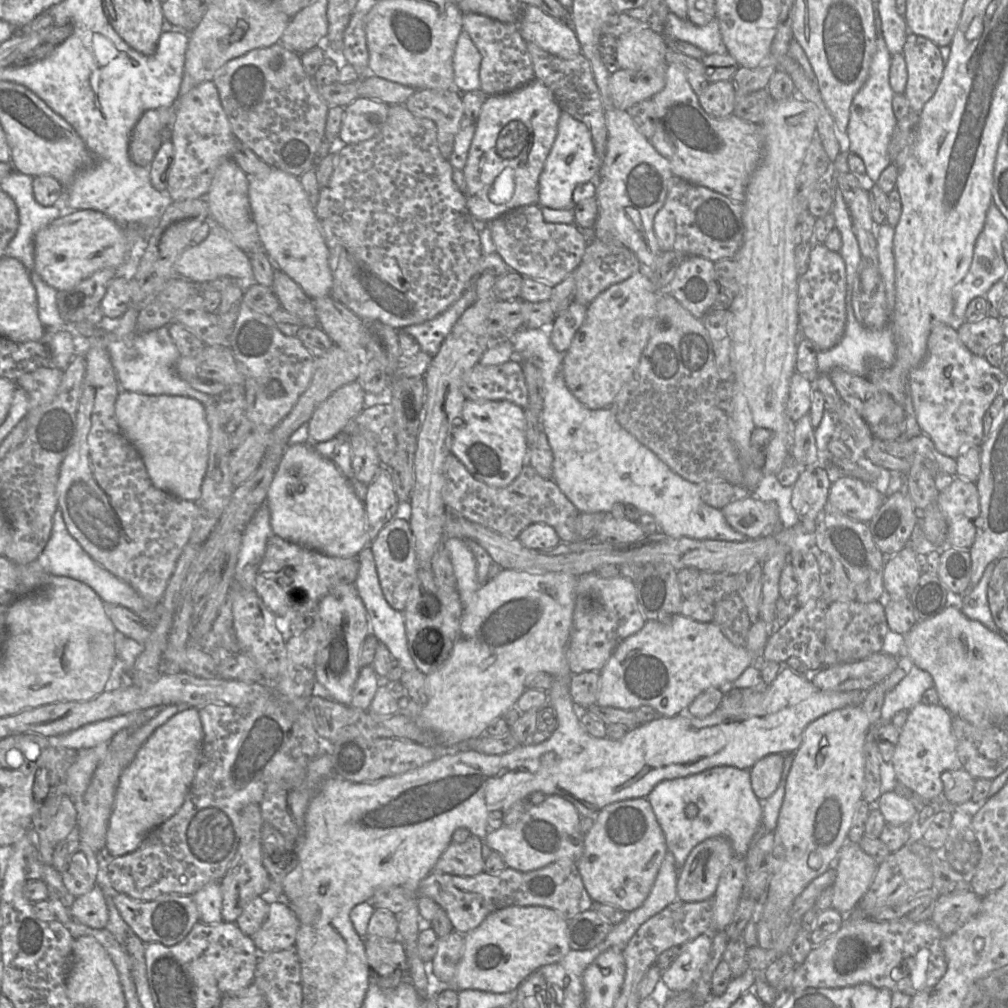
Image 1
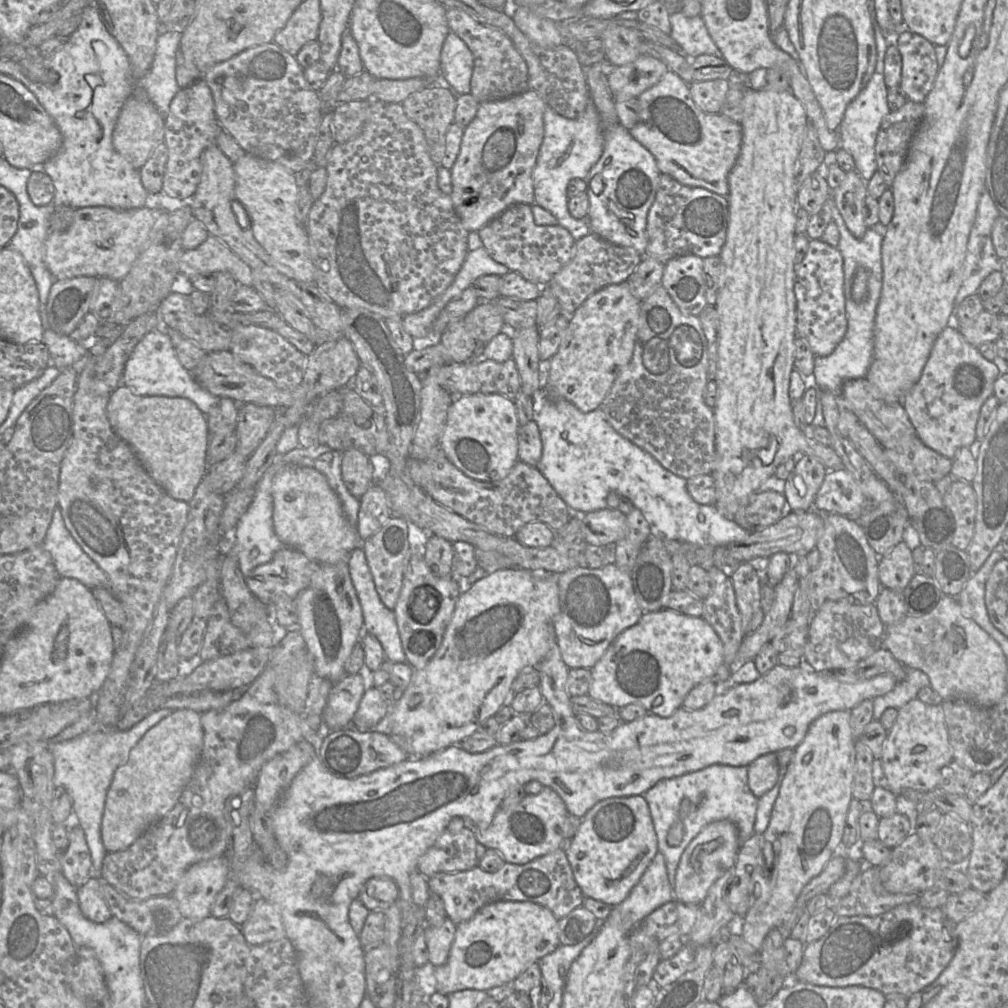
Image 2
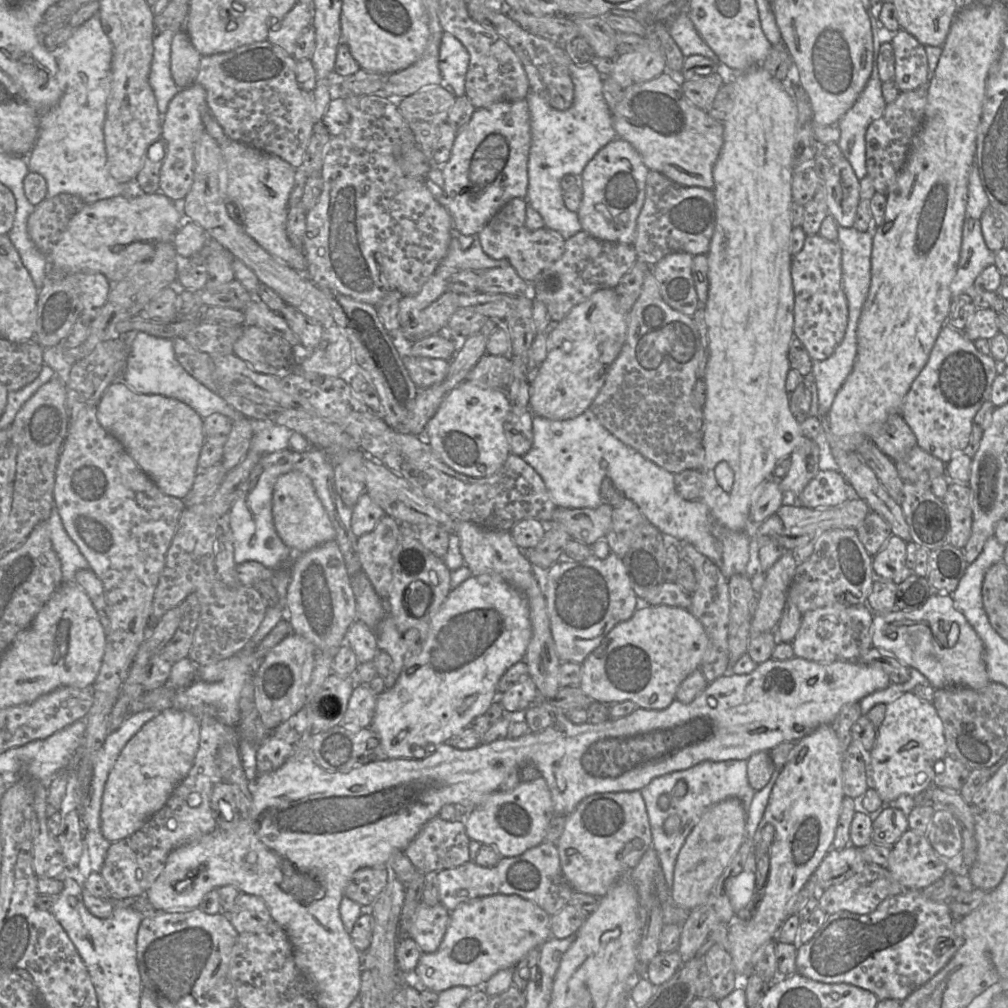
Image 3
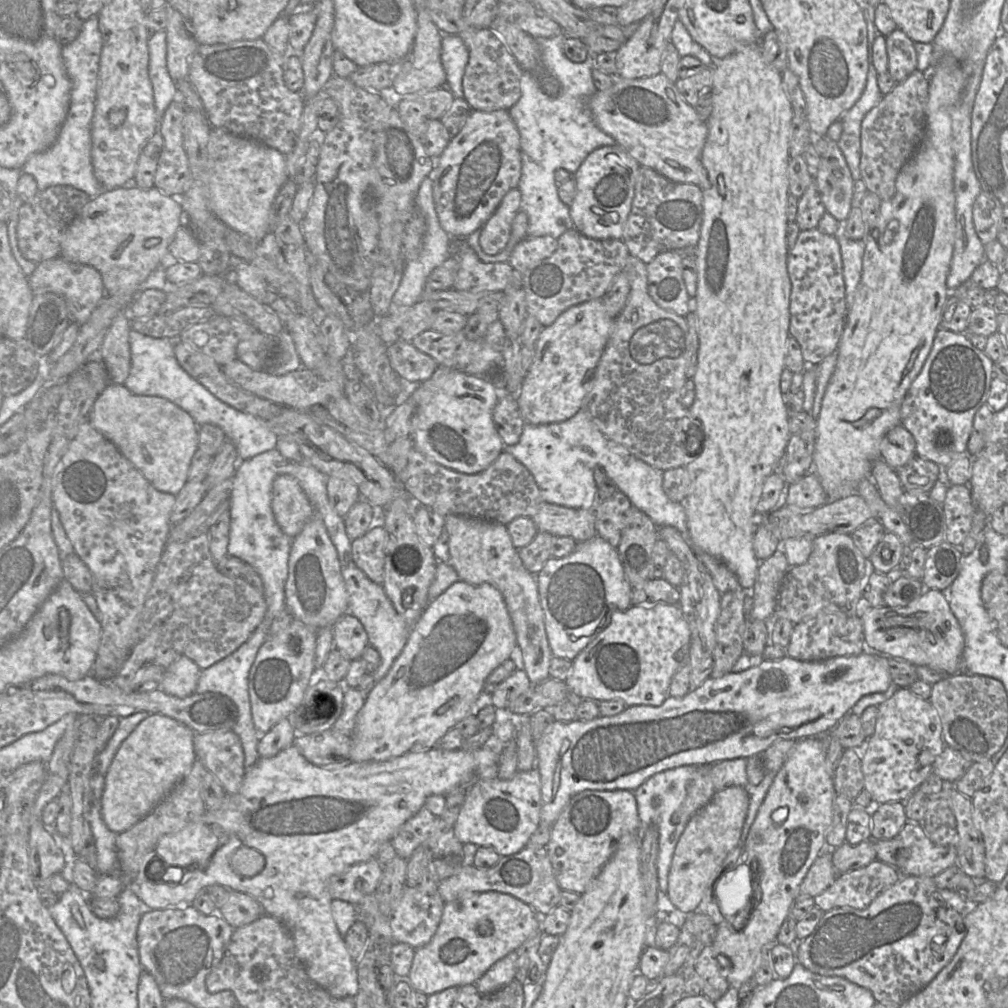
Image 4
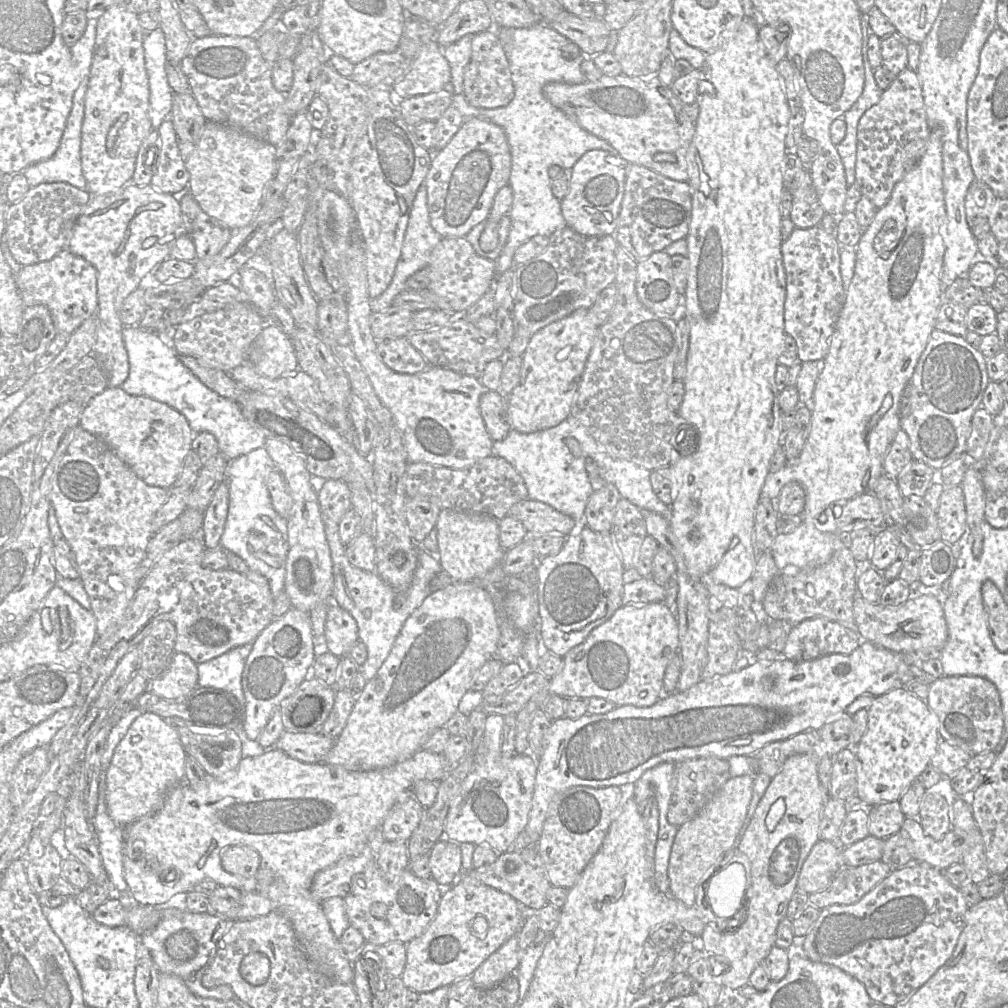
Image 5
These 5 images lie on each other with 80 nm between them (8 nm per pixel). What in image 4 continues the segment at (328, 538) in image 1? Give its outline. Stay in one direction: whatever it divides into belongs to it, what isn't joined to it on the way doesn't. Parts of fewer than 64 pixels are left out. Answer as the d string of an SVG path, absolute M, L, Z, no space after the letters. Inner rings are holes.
M289 474L278 475L273 481L272 510L281 530L291 538L300 533L315 511L298 480Z

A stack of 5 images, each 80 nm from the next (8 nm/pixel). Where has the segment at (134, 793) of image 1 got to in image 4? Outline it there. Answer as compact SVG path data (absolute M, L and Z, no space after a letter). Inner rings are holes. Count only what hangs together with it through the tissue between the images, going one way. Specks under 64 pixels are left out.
M150 713L123 741L106 774L102 795L102 817L112 832L121 834L145 818L185 778L196 760L194 734L175 719Z

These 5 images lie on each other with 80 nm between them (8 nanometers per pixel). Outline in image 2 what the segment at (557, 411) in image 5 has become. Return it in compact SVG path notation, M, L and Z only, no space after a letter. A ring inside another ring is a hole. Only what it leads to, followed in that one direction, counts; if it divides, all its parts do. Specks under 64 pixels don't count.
M624 281L593 293L574 311L558 351L542 364L542 389L551 400L567 400L584 413L600 408L616 377L632 358L640 304Z

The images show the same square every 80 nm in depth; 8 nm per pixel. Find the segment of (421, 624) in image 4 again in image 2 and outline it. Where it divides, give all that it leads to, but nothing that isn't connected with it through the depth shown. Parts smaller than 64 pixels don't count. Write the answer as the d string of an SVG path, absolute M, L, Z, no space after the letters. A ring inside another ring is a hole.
M521 568L501 569L477 580L468 590L461 591L440 647L423 668L414 669L403 695L399 700L391 703L388 713L376 725L375 730L391 737L408 754L409 758L427 757L450 745L460 743L478 731L482 722L494 716L501 706L508 702L511 697L512 683L520 671L526 666L537 666L549 653L555 640L554 617L560 611L558 578L559 573L536 574Z

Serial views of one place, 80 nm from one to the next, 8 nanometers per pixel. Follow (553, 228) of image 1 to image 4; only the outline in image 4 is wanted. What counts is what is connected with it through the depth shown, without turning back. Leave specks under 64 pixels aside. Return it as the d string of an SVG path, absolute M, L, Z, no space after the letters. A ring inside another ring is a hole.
M517 188L509 190L502 198L499 206L482 226L479 243L488 255L501 252L511 233L512 222L521 211L521 193ZM551 236L525 237L512 249L509 263L522 274L550 257L557 247L557 239Z

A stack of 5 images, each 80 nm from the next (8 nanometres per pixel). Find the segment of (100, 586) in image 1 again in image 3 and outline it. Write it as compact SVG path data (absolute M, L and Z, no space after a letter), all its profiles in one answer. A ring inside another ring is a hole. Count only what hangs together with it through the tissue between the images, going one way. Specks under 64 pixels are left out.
M55 506L47 523L53 549L60 560L63 581L75 582L75 575L79 570L90 569L88 561L66 533Z

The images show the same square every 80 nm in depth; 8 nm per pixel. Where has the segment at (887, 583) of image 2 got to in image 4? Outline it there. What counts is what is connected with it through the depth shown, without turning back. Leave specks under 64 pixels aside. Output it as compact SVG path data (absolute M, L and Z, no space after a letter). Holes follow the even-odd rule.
M886 531L881 541L869 557L874 571L886 575L893 575L900 564L904 545L899 538Z

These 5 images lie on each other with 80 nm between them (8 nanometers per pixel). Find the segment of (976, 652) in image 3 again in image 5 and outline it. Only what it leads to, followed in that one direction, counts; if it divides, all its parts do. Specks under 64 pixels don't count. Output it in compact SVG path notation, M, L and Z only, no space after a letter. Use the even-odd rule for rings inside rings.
M940 588L914 592L911 598L897 607L870 603L857 594L853 610L856 631L861 639L894 652L931 656L941 651L948 637Z

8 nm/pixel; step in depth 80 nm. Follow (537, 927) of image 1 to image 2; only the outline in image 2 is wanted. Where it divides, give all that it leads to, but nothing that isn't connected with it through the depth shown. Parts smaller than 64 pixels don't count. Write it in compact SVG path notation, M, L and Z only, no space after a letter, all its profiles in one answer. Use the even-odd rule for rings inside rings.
M496 901L483 906L472 918L456 925L447 961L435 966L436 991L444 995L463 989L489 990L514 981L533 963L552 953L561 944L558 919L545 906L530 901Z

